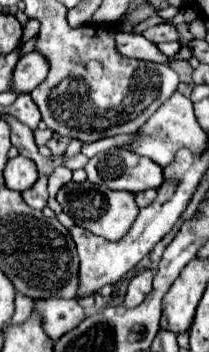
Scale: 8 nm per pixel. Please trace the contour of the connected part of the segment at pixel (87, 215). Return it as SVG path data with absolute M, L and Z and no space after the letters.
M85 180L83 184L77 182L69 182L65 184L59 194L57 194L59 204L63 206L63 212L69 214L77 226L91 230L97 236L103 236L111 242L117 242L125 236L125 232L129 232L129 228L133 226L133 220L137 218L139 206L135 202L135 194L133 192L119 192L119 190L109 190L105 186L97 186L91 184L89 180Z

